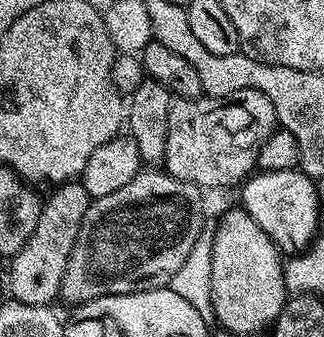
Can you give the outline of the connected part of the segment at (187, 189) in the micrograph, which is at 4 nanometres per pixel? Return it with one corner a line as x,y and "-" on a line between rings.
142,170
115,193
91,199
90,209
88,214
84,214
84,222
76,238
76,246
72,246
68,266
64,266
61,299
66,299
73,306
81,306
105,296
123,296
167,287
176,270
184,266
184,258
188,258
192,246
196,246
196,238
204,226
204,220
198,217
198,208
194,205
198,195
200,192
195,185
177,180
165,171

